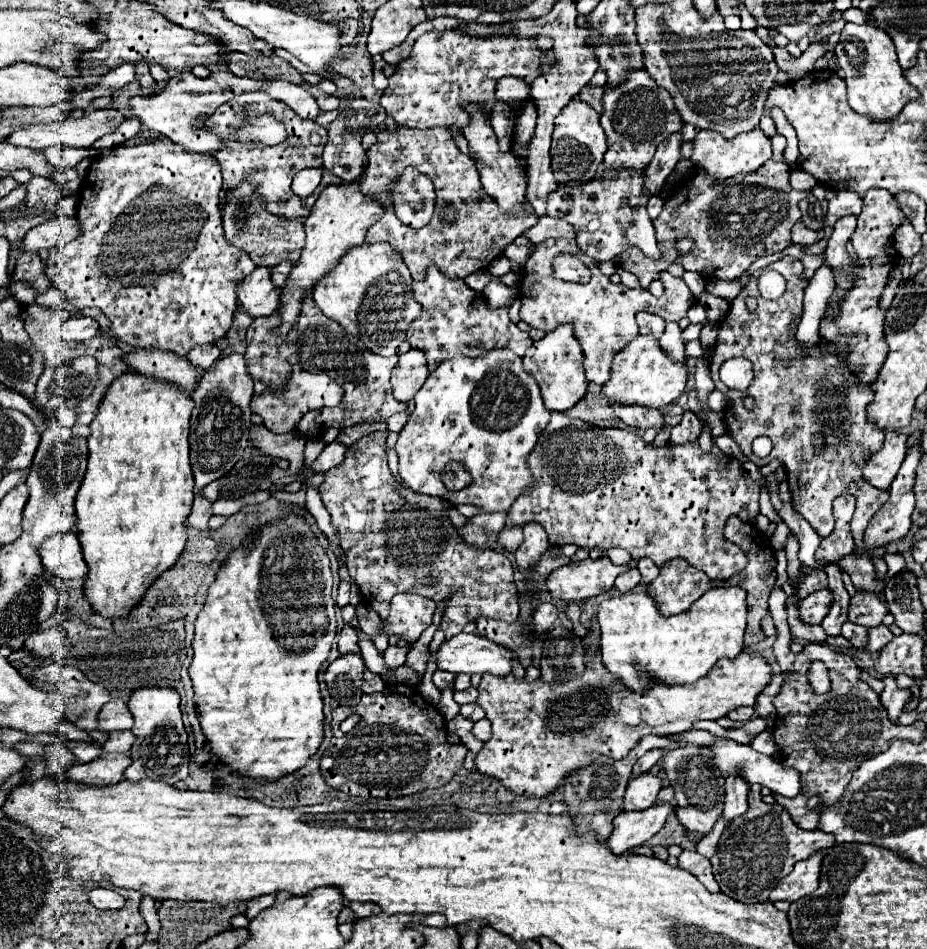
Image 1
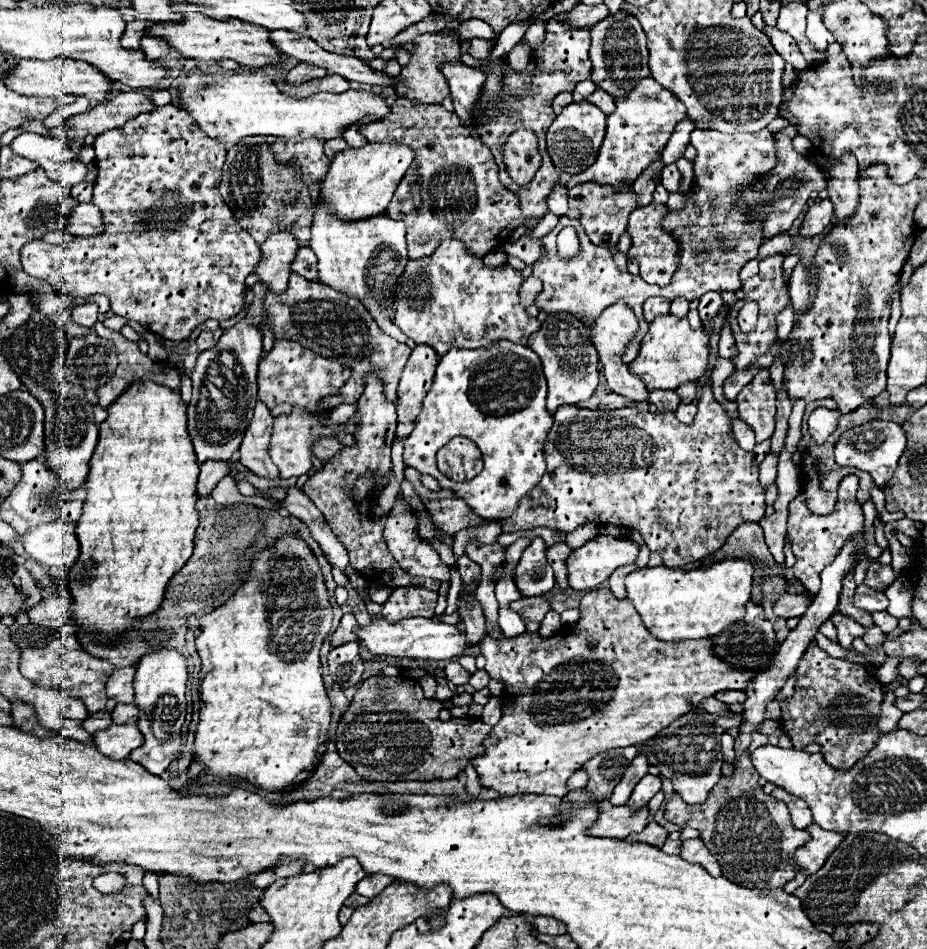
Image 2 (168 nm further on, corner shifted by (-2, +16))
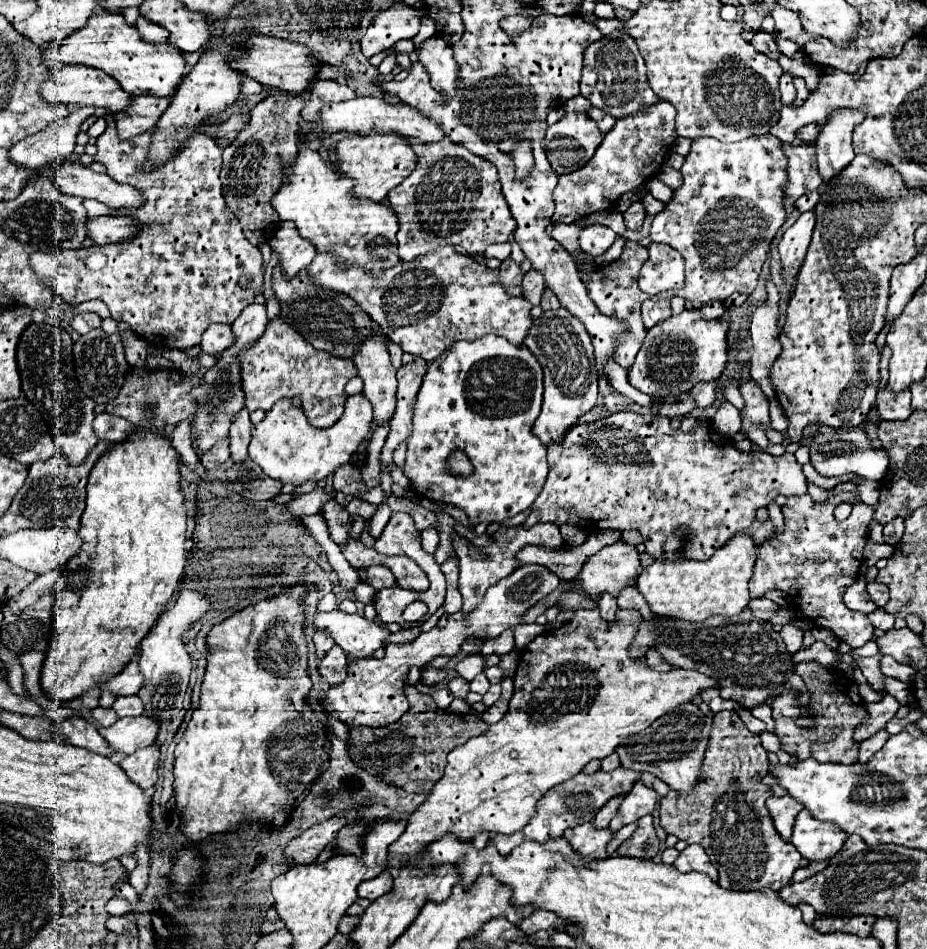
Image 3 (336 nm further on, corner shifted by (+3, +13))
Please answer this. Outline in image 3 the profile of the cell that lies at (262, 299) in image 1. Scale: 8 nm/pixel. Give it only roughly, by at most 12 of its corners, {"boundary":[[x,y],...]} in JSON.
{"boundary":[[283,221],[269,241],[287,277],[309,267],[317,249]]}

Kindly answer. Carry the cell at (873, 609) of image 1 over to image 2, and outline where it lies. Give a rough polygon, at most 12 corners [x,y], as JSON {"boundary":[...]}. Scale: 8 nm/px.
{"boundary":[[866,584],[854,594],[854,606],[876,612],[886,610],[888,598]]}

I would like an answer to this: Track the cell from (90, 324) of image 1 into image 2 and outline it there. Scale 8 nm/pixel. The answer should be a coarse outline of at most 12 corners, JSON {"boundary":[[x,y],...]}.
{"boundary":[[86,302],[72,308],[72,322],[94,326],[98,306]]}

